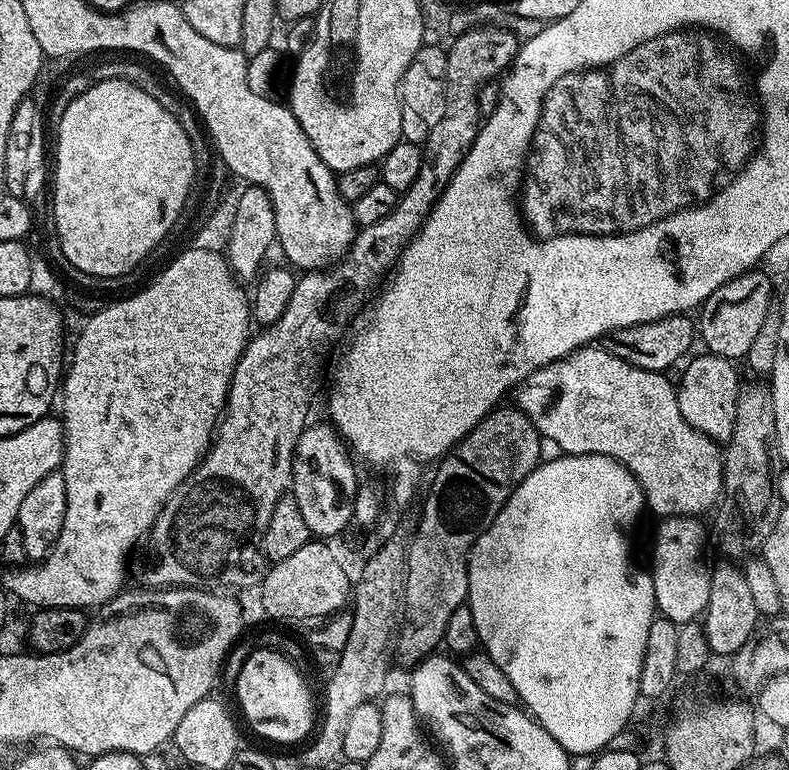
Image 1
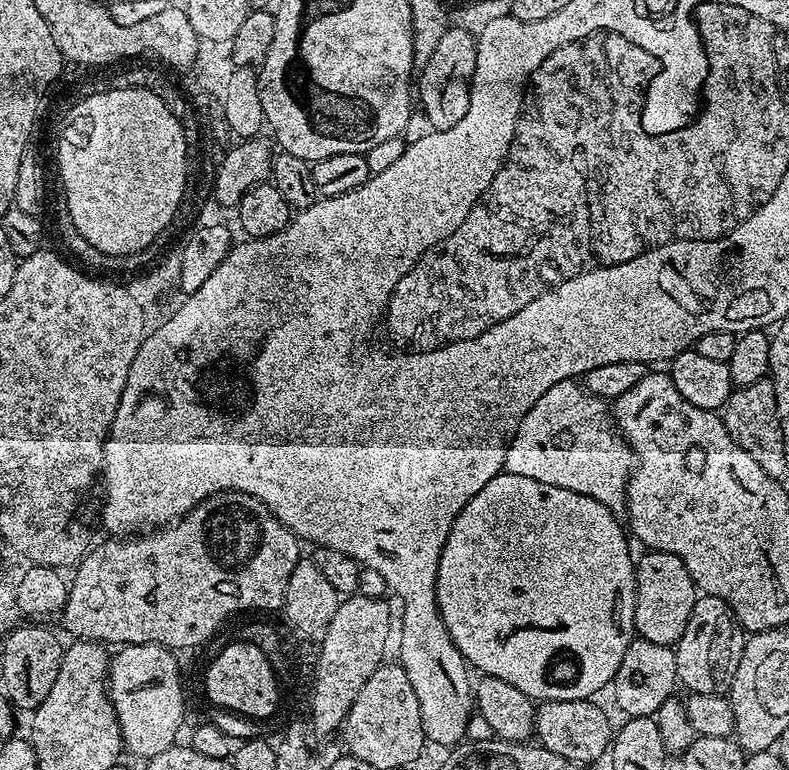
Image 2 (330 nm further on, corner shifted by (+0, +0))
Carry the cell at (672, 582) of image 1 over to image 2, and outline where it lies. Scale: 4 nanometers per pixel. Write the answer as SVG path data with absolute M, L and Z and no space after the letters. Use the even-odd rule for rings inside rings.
M665 552L643 553L645 556L635 561L636 570L636 605L634 606L634 622L639 639L675 645L682 630L686 630L686 622L690 622L690 610L694 610L694 602L698 595L696 583L690 578L690 570L678 558L678 554Z

